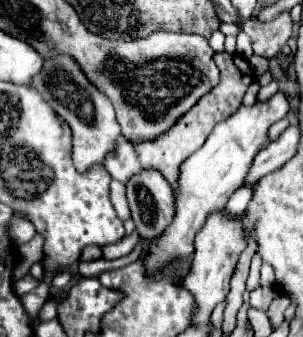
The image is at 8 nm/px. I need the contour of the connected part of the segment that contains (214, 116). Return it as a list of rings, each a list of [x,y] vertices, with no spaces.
[[[216,53],[214,55],[214,63],[220,69],[220,83],[212,91],[208,91],[206,95],[202,95],[200,101],[190,111],[186,111],[166,133],[162,133],[160,137],[156,137],[152,141],[136,141],[134,143],[134,149],[136,149],[138,159],[140,159],[140,165],[142,167],[154,167],[154,169],[158,169],[168,179],[168,183],[174,189],[176,189],[176,173],[178,173],[180,163],[188,155],[192,155],[194,151],[198,151],[204,145],[206,137],[212,133],[212,129],[220,121],[224,121],[226,117],[230,117],[230,113],[234,113],[240,107],[246,89],[254,81],[254,73],[252,73],[248,61],[244,57],[240,57],[240,55]]]

